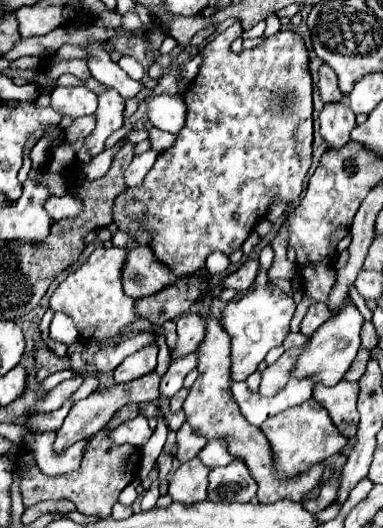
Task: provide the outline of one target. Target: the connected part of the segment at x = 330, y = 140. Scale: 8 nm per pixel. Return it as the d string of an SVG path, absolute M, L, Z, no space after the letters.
M327 103L319 115L321 137L329 149L341 149L355 127L355 115L345 103Z

